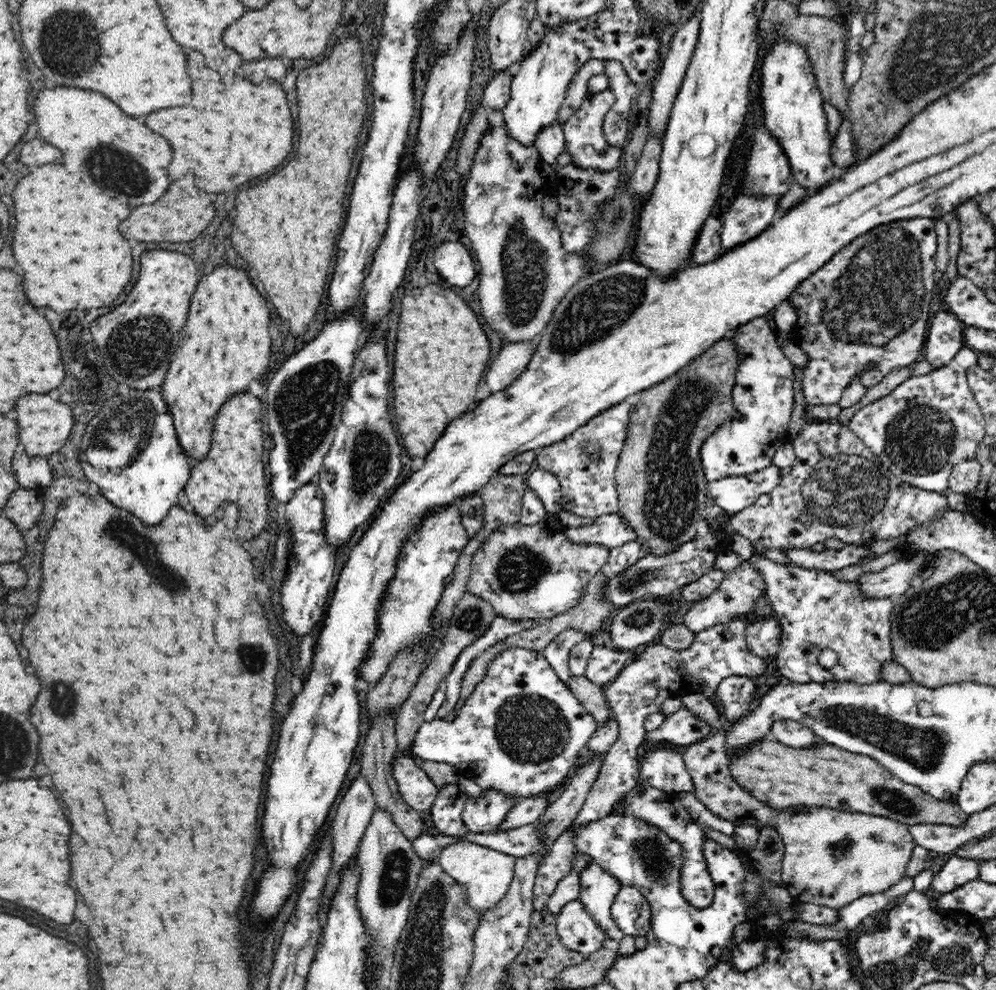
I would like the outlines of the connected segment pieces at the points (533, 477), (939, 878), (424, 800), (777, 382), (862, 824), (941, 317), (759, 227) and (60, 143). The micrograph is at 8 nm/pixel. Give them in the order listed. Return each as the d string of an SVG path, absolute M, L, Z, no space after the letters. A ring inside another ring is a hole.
M534 467L525 475L526 487L538 495L546 513L557 516L563 510L563 507L561 486L556 475L537 467Z
M950 857L938 874L935 874L931 889L940 895L979 880L980 863L970 858Z
M398 757L391 764L392 776L404 802L421 816L423 834L438 836L430 808L434 806L438 788L433 780L410 757Z
M768 316L758 317L746 324L732 329L726 337L731 341L739 354L736 384L732 387L732 403L735 415L726 419L720 428L708 436L700 447L700 458L705 480L710 483L726 476L746 476L772 465L774 452L792 442L788 433L790 418L794 411L794 367L790 359L780 350L778 333Z
M715 730L705 739L681 749L685 767L694 783L694 796L702 801L712 813L732 821L734 826L774 827L784 841L785 856L782 864L782 884L796 906L809 903L838 911L864 895L887 891L907 877L906 870L911 860L916 841L907 824L885 816L867 815L858 812L840 812L836 809L810 806L790 806L785 810L773 810L740 787L729 769L729 757L725 753L726 731Z
M949 310L937 312L929 322L921 360L934 369L946 367L966 346L963 322Z
M738 195L722 219L721 252L752 240L773 222L778 196Z
M44 88L34 100L34 114L40 136L62 152L64 168L78 174L86 184L94 180L102 192L114 192L114 198L126 200L130 208L152 204L166 192L170 144L142 122L126 116L106 96L82 88Z

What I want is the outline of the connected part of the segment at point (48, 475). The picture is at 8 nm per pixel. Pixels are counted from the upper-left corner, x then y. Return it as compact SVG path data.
M26 453L14 456L14 474L20 487L40 490L52 484L54 478L47 457L32 457Z

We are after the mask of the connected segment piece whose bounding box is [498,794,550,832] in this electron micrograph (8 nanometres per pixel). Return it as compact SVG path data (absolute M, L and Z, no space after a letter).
M546 794L534 795L533 797L520 798L508 812L502 824L498 824L498 829L515 829L519 826L534 823L540 814L550 805Z

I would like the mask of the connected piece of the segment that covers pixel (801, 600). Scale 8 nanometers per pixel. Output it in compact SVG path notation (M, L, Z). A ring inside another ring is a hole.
M752 556L749 560L764 575L766 595L782 623L781 646L775 662L783 681L798 684L830 681L874 684L882 681L882 666L894 662L890 641L894 598L864 598L857 581L841 581L832 571L779 564L761 556ZM824 649L832 649L837 654L838 661L829 669L818 664L818 654Z

